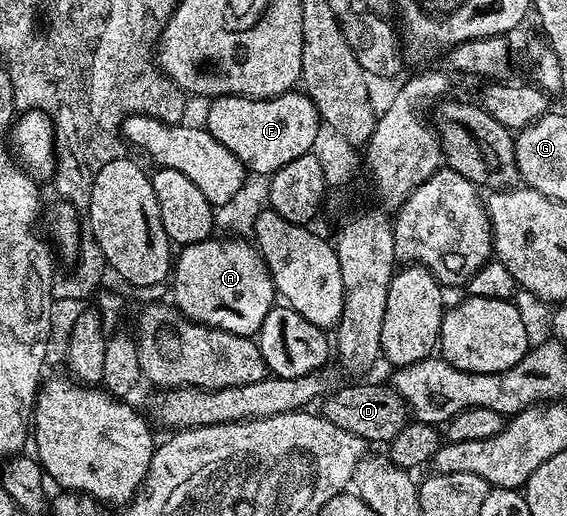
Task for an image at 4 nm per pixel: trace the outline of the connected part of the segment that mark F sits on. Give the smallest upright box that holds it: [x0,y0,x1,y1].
[206,91,322,175]

